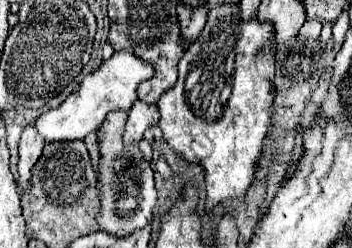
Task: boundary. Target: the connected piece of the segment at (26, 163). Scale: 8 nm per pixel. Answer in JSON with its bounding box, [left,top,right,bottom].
[19,122,45,190]

